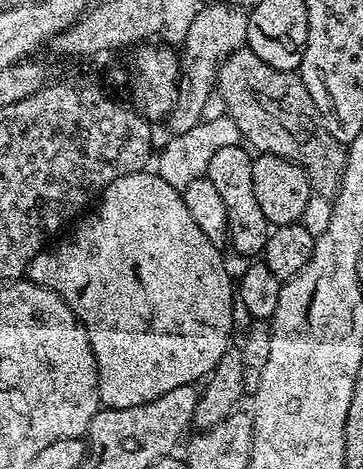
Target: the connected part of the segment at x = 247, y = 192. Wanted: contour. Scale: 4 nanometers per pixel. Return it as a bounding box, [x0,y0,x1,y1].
[207,143,271,259]

